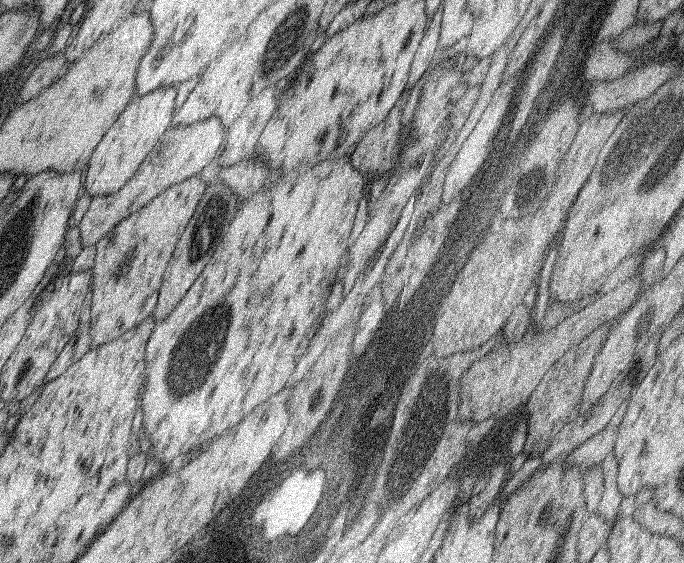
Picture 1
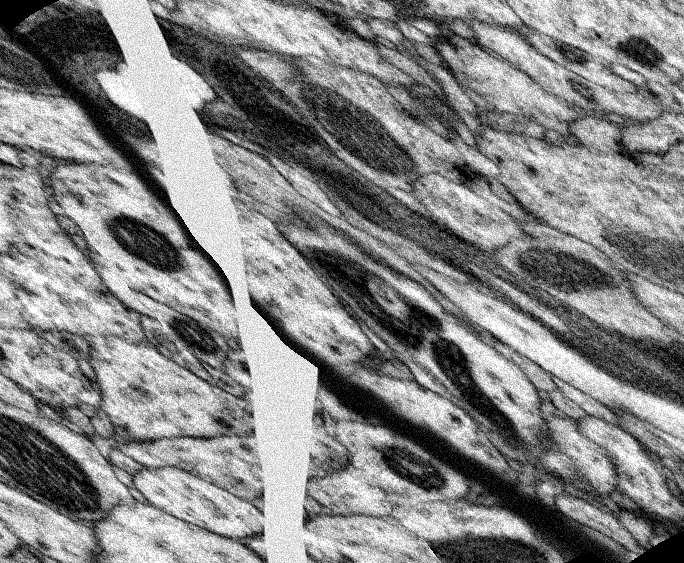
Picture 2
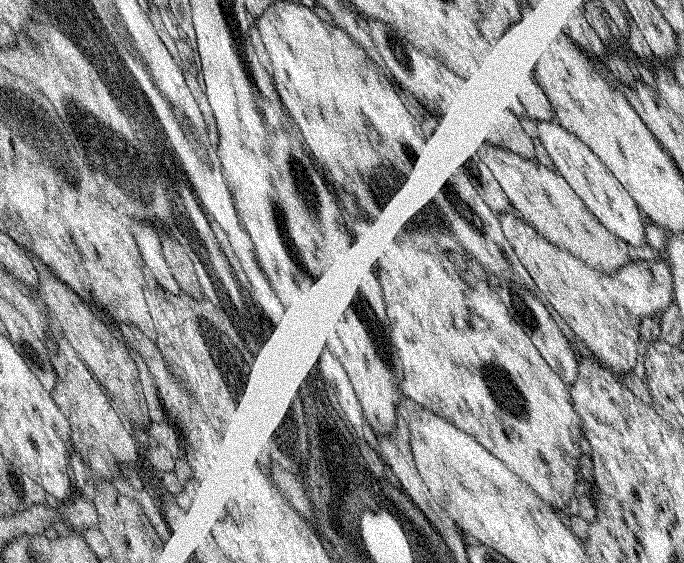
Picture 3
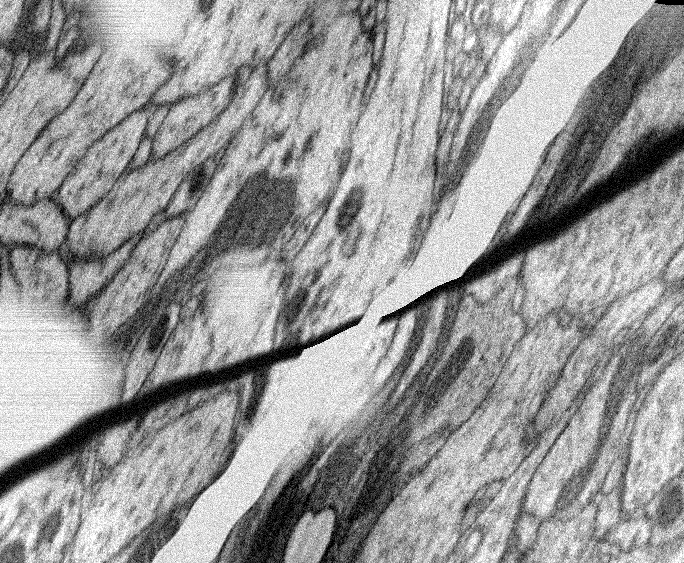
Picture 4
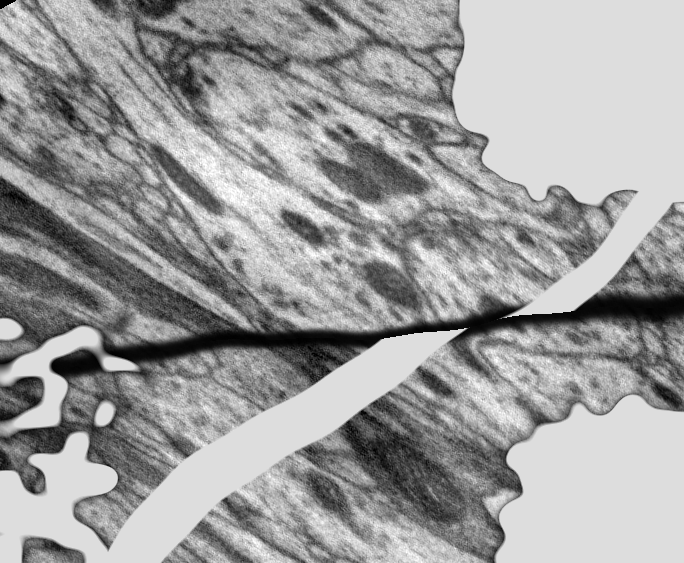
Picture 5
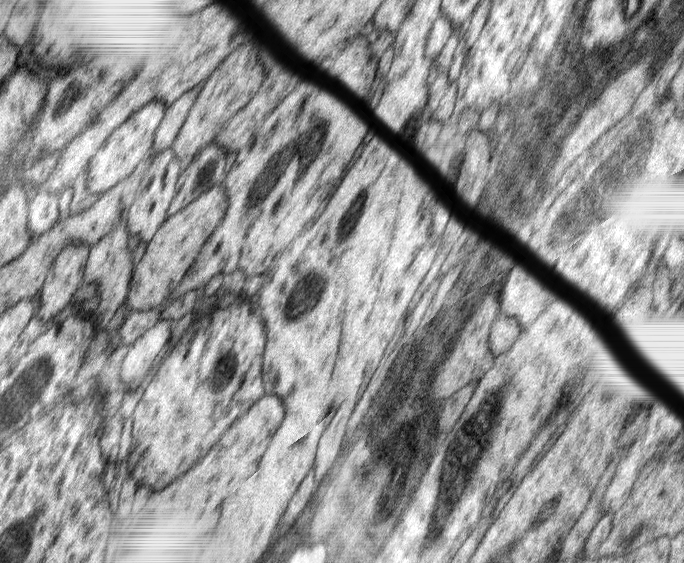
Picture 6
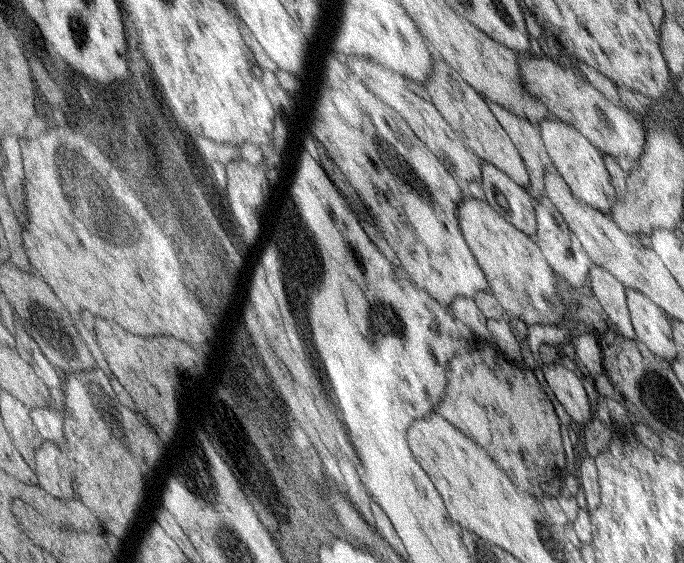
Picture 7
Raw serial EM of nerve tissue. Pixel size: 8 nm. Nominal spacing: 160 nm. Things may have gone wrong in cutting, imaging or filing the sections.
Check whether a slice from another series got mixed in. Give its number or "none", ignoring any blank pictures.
none

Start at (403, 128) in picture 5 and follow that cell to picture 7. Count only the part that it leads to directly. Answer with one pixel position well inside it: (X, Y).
(514, 203)

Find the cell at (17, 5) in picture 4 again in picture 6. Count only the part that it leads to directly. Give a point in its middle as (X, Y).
(21, 24)

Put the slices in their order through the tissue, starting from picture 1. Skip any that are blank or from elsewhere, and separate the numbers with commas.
1, 2, 3, 4, 5, 6, 7

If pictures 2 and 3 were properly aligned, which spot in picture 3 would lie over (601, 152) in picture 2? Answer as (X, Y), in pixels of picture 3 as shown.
(35, 244)

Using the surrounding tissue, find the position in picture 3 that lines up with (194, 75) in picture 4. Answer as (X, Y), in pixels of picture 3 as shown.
(459, 60)

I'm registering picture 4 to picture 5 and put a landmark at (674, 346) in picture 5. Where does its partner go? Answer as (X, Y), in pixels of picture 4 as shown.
(65, 483)

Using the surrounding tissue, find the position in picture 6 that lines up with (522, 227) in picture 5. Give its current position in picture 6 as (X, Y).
(167, 306)

